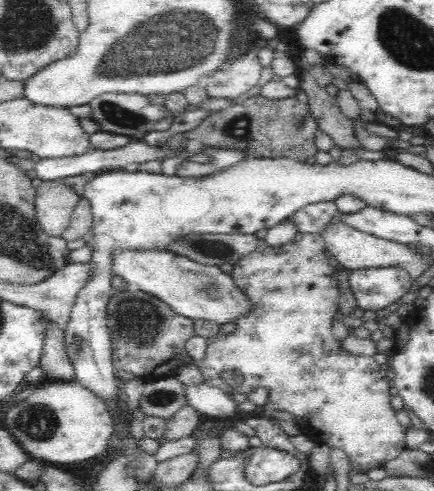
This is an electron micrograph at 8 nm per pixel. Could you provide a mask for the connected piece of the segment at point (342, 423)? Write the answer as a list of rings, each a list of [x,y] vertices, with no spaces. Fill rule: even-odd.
[[[299,232],[289,243],[279,247],[271,247],[265,245],[263,249],[254,251],[240,259],[230,273],[233,281],[237,284],[239,289],[245,292],[245,295],[254,303],[255,309],[249,312],[249,315],[241,321],[237,321],[237,330],[231,335],[217,334],[211,339],[208,339],[209,347],[205,358],[197,366],[203,373],[204,383],[212,387],[223,390],[225,394],[250,394],[256,389],[266,388],[271,392],[271,396],[264,405],[265,413],[271,416],[272,411],[280,409],[295,416],[295,419],[301,421],[301,426],[305,426],[304,431],[306,436],[310,439],[327,445],[329,448],[338,448],[345,452],[350,460],[351,473],[366,474],[369,469],[383,468],[385,463],[389,463],[393,459],[397,459],[403,451],[406,451],[406,427],[403,426],[395,416],[395,410],[391,408],[391,382],[389,382],[383,370],[374,357],[354,357],[343,350],[342,343],[333,338],[332,326],[334,323],[333,315],[338,311],[337,299],[339,299],[339,288],[337,285],[336,271],[333,270],[329,261],[327,260],[326,243],[324,238],[319,233],[305,233]]]

